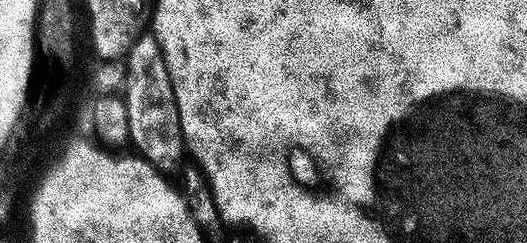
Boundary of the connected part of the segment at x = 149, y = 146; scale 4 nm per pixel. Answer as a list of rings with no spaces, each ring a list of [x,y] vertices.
[[[143,33],[126,52],[124,62],[124,100],[128,113],[129,142],[138,150],[135,152],[158,171],[171,173],[181,165],[182,155],[184,157],[187,150],[182,136],[180,113],[176,109],[176,93],[172,93],[172,81],[164,65],[164,53],[153,34]]]

